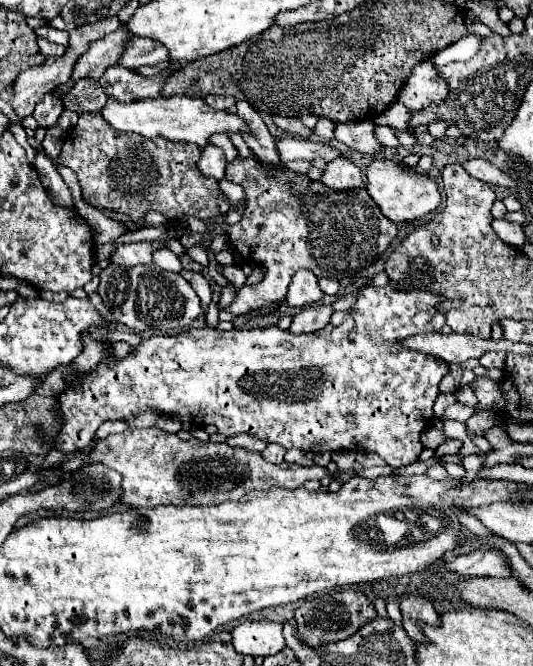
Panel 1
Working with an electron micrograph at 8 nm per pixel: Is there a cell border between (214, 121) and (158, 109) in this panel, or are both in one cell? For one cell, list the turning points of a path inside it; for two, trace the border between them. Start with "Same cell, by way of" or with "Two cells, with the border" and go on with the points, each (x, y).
Same cell, by way of (158, 110)

